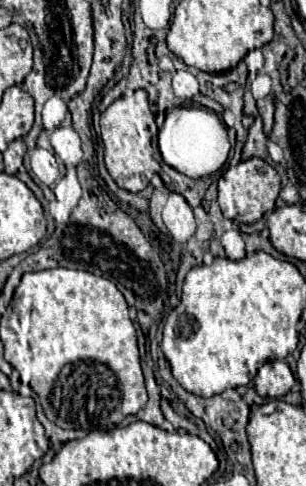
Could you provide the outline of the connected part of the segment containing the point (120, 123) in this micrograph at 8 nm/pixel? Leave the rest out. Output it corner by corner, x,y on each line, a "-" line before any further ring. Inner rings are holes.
137,89
133,93
121,95
117,101
113,101
105,113
101,113
101,137
103,137
104,162
107,171
115,179
115,183
131,193
143,191
151,177
159,171
159,163
153,157
153,145
151,145
151,127
155,125
155,115
149,109
147,91

